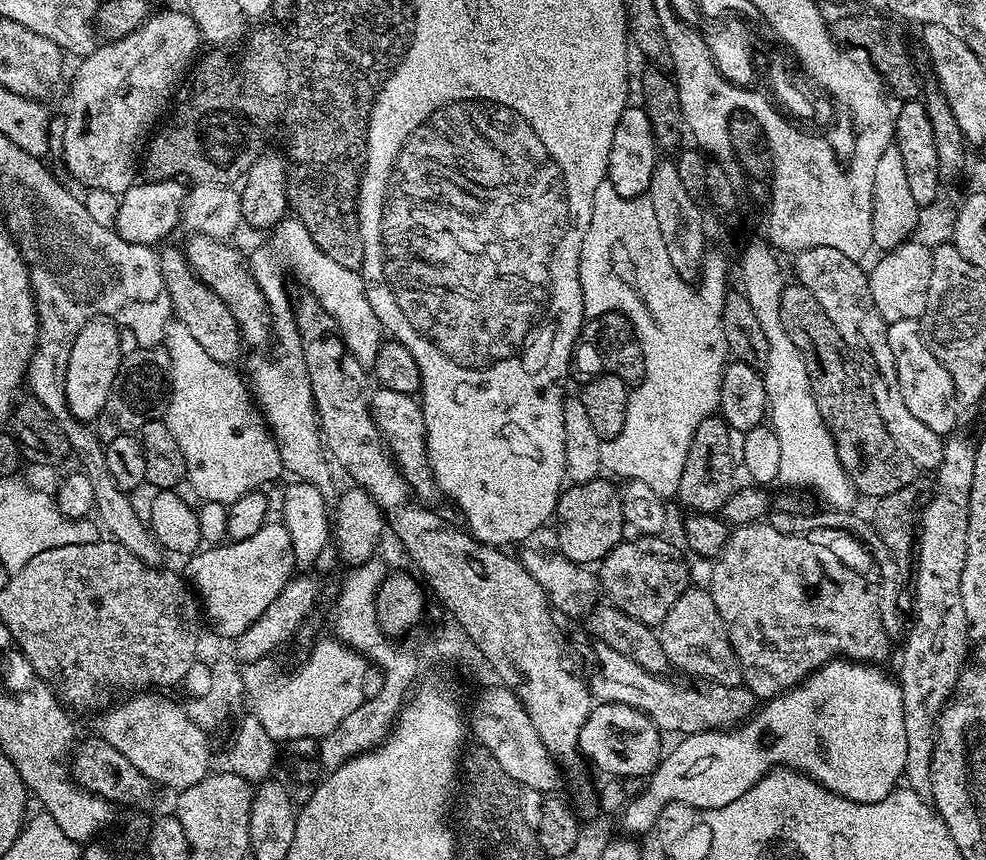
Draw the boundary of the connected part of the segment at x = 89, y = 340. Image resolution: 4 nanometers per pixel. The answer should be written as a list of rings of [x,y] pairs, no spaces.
[[[107,318],[88,320],[82,326],[78,338],[74,338],[74,346],[70,350],[70,362],[66,366],[66,402],[68,413],[72,419],[81,422],[95,421],[100,415],[102,406],[106,406],[106,398],[110,398],[110,390],[114,386],[116,371],[122,359],[120,348],[121,329]]]

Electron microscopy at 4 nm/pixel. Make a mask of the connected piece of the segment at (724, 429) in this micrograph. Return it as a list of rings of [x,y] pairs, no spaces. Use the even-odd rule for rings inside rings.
[[[713,414],[702,418],[694,430],[690,450],[686,454],[686,466],[682,466],[682,478],[678,482],[676,496],[692,514],[716,514],[723,509],[724,503],[731,498],[736,480],[738,464],[732,461],[734,448],[730,445],[733,431],[724,417]]]

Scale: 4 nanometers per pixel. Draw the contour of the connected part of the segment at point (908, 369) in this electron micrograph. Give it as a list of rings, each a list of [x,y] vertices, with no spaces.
[[[903,320],[888,324],[888,345],[890,354],[894,354],[898,390],[902,394],[902,402],[906,402],[910,414],[914,414],[914,418],[918,418],[918,422],[930,426],[930,430],[934,430],[934,434],[938,434],[941,438],[955,433],[958,405],[954,394],[954,382],[946,370],[946,366],[942,366],[942,362],[938,362],[938,358],[934,358],[934,354],[928,348],[921,321]]]

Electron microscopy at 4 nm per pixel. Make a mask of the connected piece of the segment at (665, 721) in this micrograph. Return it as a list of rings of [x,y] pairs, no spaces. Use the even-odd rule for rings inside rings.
[[[592,640],[584,652],[583,675],[586,677],[588,691],[602,704],[625,704],[645,712],[661,733],[677,732],[683,738],[699,732],[733,729],[752,716],[757,707],[757,697],[743,686],[731,688],[715,682],[705,683],[705,688],[687,688],[684,684],[675,684],[664,680],[663,675],[642,670],[638,662],[618,654],[618,650],[606,646],[606,642]]]

